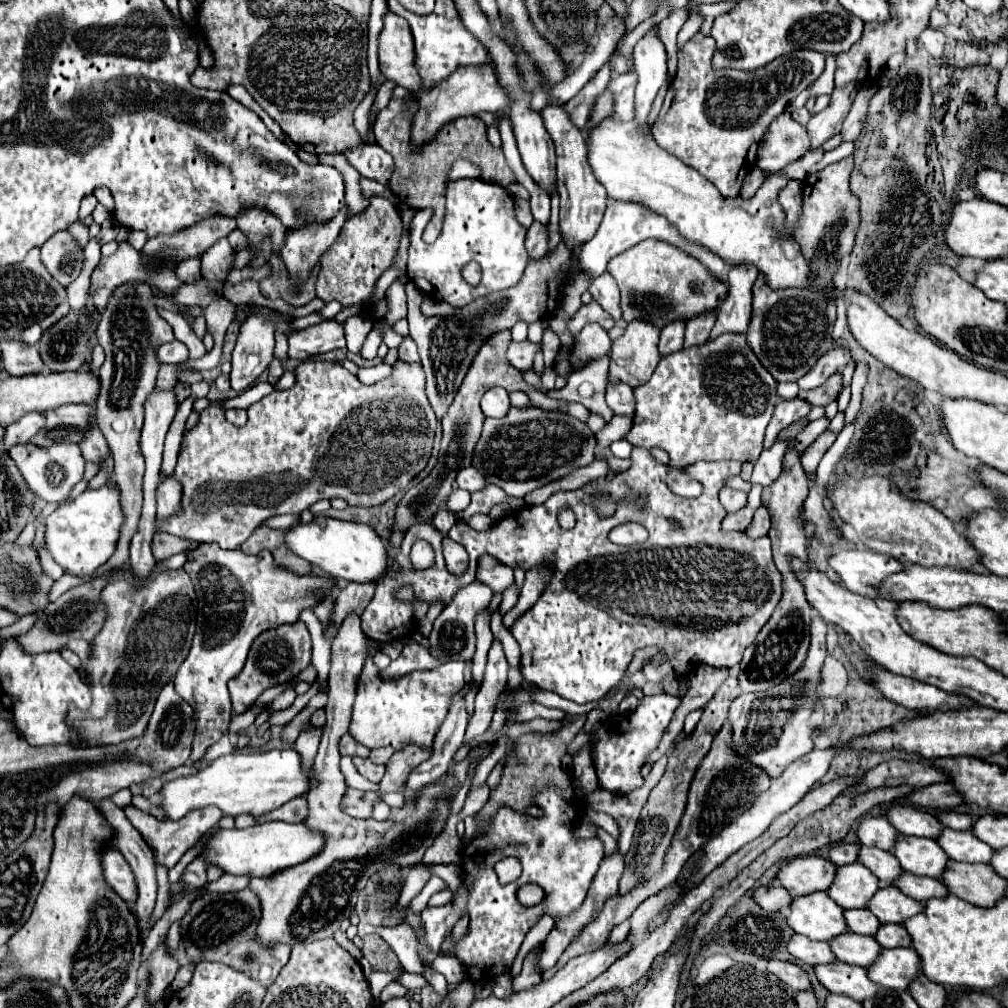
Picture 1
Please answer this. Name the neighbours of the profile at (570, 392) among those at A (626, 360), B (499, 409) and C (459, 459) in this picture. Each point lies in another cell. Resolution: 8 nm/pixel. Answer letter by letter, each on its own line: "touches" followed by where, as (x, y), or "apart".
A: touches (608, 368)
B: apart
C: touches (556, 398)

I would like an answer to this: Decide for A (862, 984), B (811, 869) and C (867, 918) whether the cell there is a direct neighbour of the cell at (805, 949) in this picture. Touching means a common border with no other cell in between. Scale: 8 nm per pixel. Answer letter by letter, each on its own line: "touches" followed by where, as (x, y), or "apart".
A: touches (823, 963)
B: apart
C: apart

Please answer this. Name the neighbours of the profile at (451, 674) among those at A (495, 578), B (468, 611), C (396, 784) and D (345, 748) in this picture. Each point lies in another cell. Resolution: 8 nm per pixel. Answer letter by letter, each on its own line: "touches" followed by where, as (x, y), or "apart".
A: apart
B: touches (453, 659)
C: touches (416, 744)
D: touches (358, 742)

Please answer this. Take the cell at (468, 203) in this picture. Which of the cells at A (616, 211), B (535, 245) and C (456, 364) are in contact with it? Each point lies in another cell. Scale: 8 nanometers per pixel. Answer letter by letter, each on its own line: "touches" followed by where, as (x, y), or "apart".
A: apart
B: touches (524, 246)
C: touches (497, 290)

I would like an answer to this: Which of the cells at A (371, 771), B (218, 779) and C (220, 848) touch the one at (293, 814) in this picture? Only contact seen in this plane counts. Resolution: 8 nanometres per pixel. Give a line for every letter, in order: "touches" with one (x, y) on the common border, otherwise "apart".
A: apart
B: touches (274, 809)
C: touches (281, 820)

